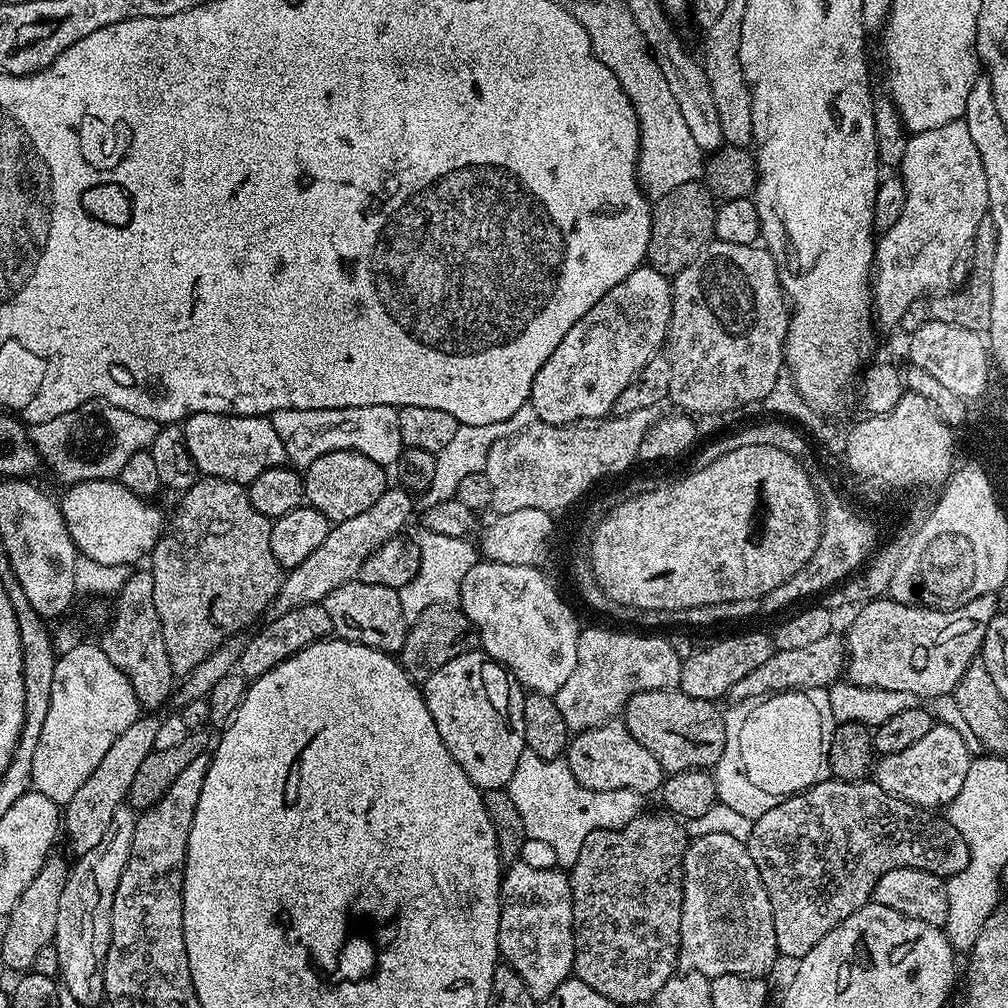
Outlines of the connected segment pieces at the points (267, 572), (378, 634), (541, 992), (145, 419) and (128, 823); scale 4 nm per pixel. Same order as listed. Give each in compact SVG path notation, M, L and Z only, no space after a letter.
M201 475L194 482L194 486L190 486L179 497L180 505L176 508L176 513L170 516L166 527L161 532L158 542L152 548L150 553L150 571L154 578L154 610L158 610L158 622L162 626L162 642L166 642L166 654L170 654L170 666L173 673L177 677L183 678L188 672L194 670L196 666L204 658L206 658L216 647L219 646L228 636L235 632L243 632L251 629L256 619L263 617L267 610L267 606L278 594L282 579L282 569L279 562L274 558L274 552L270 550L270 530L272 529L272 521L267 516L258 514L258 510L254 510L254 506L250 506L250 498L248 497L248 489L238 482L230 482L226 478L218 478L217 476Z
M355 578L334 589L322 603L326 614L330 614L333 633L339 639L377 648L379 652L398 654L410 627L409 621L404 621L404 604L400 596L395 588L374 586Z
M522 863L509 864L500 878L500 925L498 926L498 946L503 963L514 969L526 982L533 1000L539 1002L550 998L564 980L573 975L574 962L574 906L572 905L572 882L567 871L559 867L537 870L535 866Z
M93 402L83 404L75 412L58 414L58 418L31 425L30 435L41 461L56 471L64 486L71 486L84 480L116 480L130 454L151 449L157 427L157 421L148 416L130 414L130 410L122 410L118 406Z
M121 806L114 816L102 842L71 865L68 881L58 902L58 926L55 945L60 963L59 979L63 991L71 994L81 1006L105 1003L104 959L110 950L110 926L114 890L118 890L118 878L130 858L130 842L134 838L137 813L131 807Z

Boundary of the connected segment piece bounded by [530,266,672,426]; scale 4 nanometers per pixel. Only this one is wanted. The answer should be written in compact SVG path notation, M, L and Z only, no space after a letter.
M650 266L635 268L618 286L614 286L570 330L566 330L566 338L558 342L554 354L546 358L542 370L534 378L534 386L530 397L530 408L536 411L535 419L541 424L579 425L581 422L599 422L612 412L614 402L618 402L618 394L630 386L630 382L646 366L651 356L657 355L665 347L668 339L668 327L672 317L672 282L658 270Z

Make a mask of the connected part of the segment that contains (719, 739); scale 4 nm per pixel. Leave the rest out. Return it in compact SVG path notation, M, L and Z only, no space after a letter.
M663 688L662 690L645 690L636 692L629 698L624 706L622 719L624 724L658 758L658 762L663 766L665 773L681 772L691 768L703 768L705 770L715 769L718 758L722 758L722 750L726 746L726 730L724 729L724 717L721 709L716 709L717 705L711 700L702 698L690 698L685 692Z

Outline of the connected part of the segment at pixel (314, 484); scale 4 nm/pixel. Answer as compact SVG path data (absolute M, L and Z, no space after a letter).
M357 452L322 454L308 468L303 469L304 498L330 522L354 517L369 509L390 487L385 465L374 462Z

